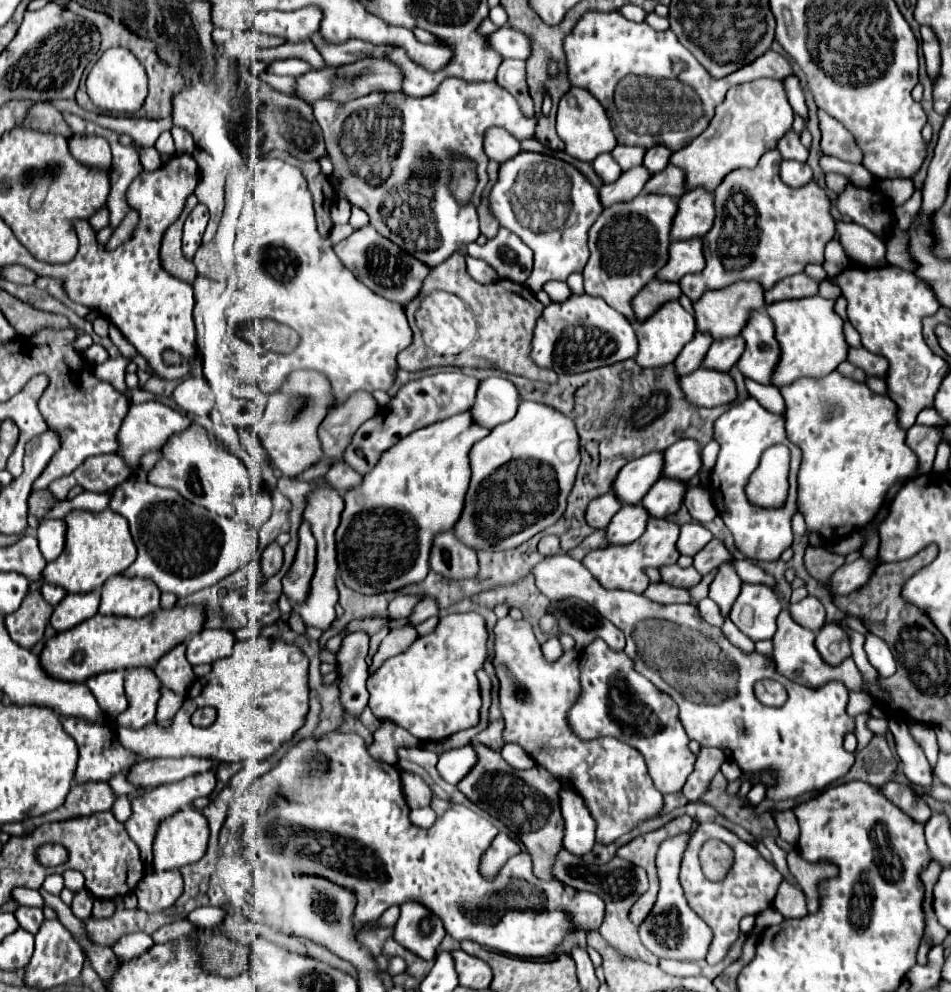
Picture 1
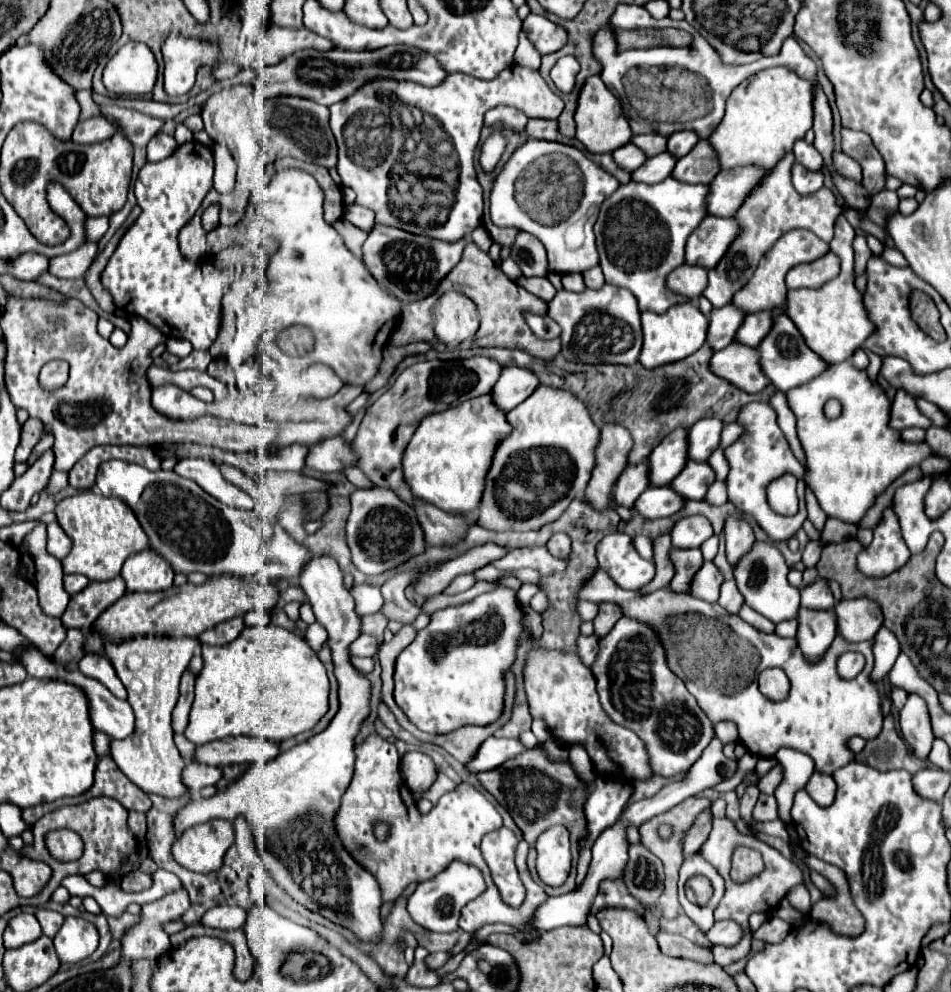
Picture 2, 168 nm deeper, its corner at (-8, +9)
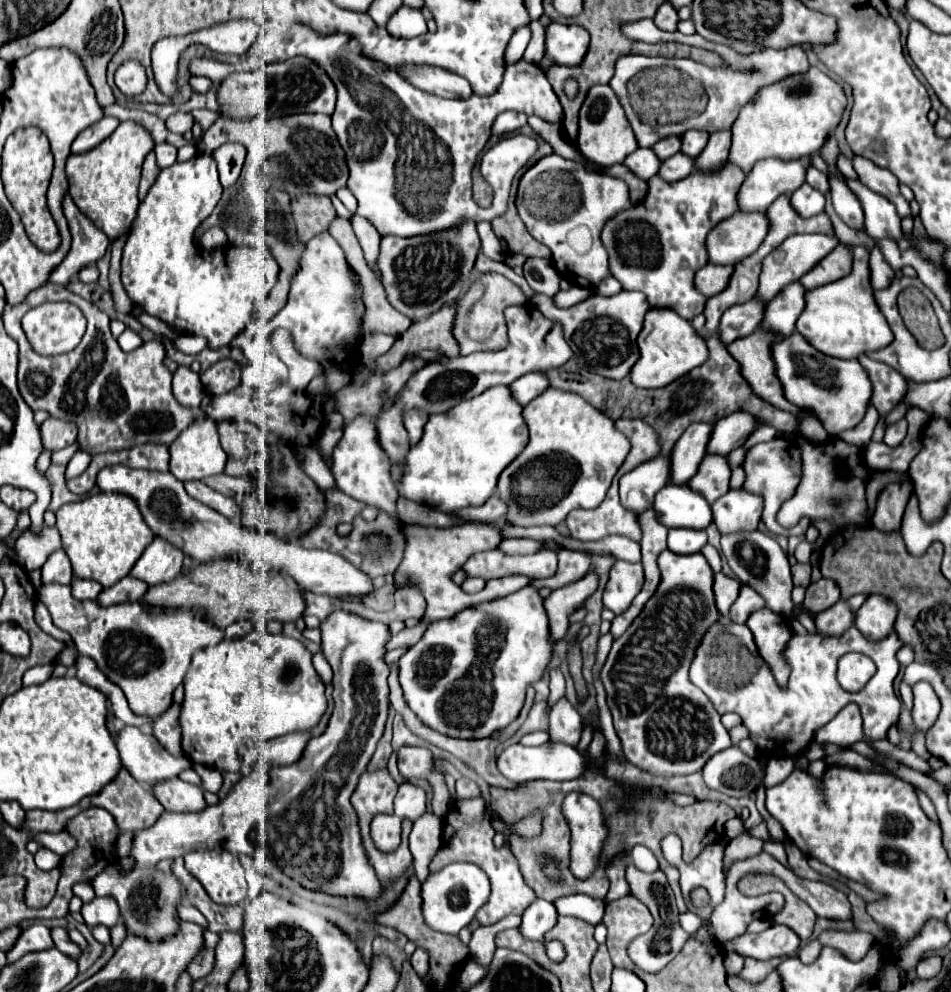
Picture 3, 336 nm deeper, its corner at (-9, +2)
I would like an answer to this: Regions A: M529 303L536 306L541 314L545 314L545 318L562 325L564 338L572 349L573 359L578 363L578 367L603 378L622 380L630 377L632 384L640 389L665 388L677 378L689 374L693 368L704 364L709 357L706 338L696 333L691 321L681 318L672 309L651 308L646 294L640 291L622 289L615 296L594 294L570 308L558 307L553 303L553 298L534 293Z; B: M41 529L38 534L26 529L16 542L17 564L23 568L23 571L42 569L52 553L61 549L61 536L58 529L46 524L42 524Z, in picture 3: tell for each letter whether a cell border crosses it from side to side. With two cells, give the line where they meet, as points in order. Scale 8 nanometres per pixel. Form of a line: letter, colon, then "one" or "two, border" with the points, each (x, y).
A: two, border (651, 308), (644, 315), (642, 327), (635, 340), (638, 356), (628, 371), (629, 376)
B: one

